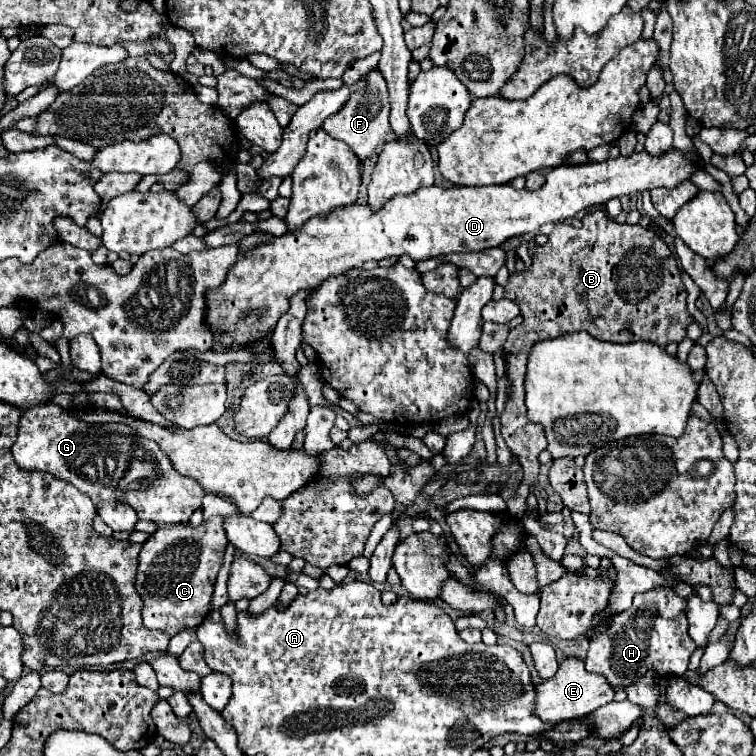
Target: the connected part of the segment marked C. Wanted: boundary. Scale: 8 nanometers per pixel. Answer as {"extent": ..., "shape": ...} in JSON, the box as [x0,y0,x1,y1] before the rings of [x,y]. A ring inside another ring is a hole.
{"extent":[136,516,228,636],"shape":[[[214,516],[200,526],[178,524],[158,528],[142,546],[136,588],[142,596],[142,618],[146,628],[162,630],[168,636],[176,636],[184,628],[196,628],[210,612],[214,594],[214,582],[222,566],[222,556],[228,538],[224,530],[224,518]],[[152,566],[152,580],[150,580]]]}

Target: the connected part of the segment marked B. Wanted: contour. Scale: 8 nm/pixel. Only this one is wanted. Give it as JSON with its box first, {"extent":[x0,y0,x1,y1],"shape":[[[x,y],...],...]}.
{"extent":[500,212,694,518],"shape":[[[604,212],[586,214],[582,228],[574,228],[566,222],[556,224],[548,244],[536,248],[532,266],[510,276],[504,298],[514,300],[524,316],[524,322],[510,330],[504,344],[506,374],[512,392],[500,416],[502,438],[524,470],[524,480],[518,486],[516,496],[508,502],[508,512],[514,518],[522,518],[526,514],[530,486],[538,478],[538,454],[548,444],[544,426],[528,420],[524,404],[526,360],[532,346],[540,340],[558,338],[564,332],[588,332],[598,340],[618,344],[636,340],[658,346],[670,342],[678,344],[686,338],[686,328],[694,318],[686,308],[686,288],[682,284],[678,260],[666,242],[640,224],[618,224]]]}

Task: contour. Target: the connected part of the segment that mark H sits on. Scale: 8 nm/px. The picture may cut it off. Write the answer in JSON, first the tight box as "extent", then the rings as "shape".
{"extent":[584,588,696,688],"shape":[[[654,588],[634,596],[634,604],[626,612],[614,616],[606,632],[590,640],[584,664],[588,672],[606,676],[612,688],[628,688],[646,672],[652,672],[656,678],[684,676],[694,650],[696,644],[688,636],[686,600],[672,588]]]}

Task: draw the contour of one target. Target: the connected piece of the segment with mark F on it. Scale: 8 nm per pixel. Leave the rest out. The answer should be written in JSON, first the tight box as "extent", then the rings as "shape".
{"extent":[322,70,390,164],"shape":[[[374,70],[374,72],[368,72],[366,86],[360,88],[358,92],[354,92],[350,96],[350,100],[342,106],[340,112],[336,112],[334,116],[328,116],[328,120],[324,122],[322,128],[332,138],[338,138],[338,140],[346,142],[354,150],[358,160],[364,164],[364,160],[368,160],[368,158],[372,158],[376,154],[376,148],[384,142],[384,136],[390,130],[388,112],[390,112],[390,102],[388,102],[386,80],[384,80],[380,70]]]}

